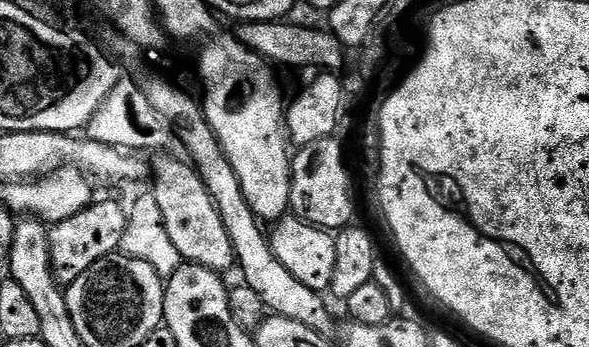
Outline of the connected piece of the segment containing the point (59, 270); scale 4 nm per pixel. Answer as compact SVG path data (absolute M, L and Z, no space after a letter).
M93 202L91 207L51 228L52 269L57 280L67 285L82 277L90 265L107 259L121 250L123 235L128 227L129 212L116 203Z

